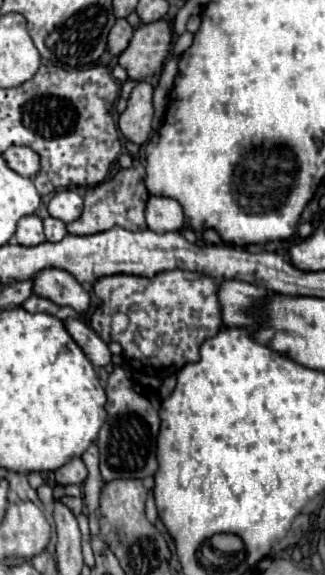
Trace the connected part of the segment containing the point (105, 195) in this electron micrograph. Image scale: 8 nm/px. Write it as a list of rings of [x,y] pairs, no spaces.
[[[136,159],[130,169],[120,169],[112,179],[90,187],[84,195],[84,213],[80,219],[68,223],[68,233],[72,235],[92,235],[100,231],[108,231],[114,225],[124,227],[128,231],[144,231],[144,205],[148,201],[148,189],[144,185],[144,165]]]

